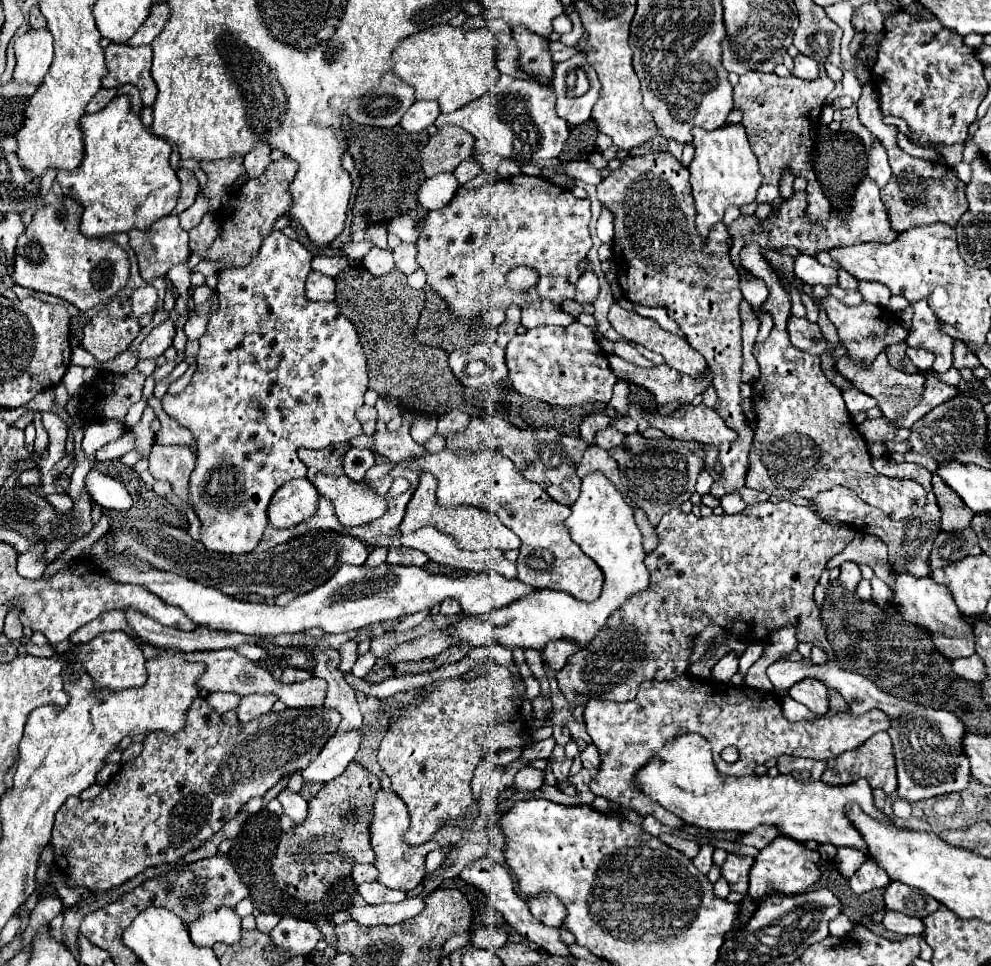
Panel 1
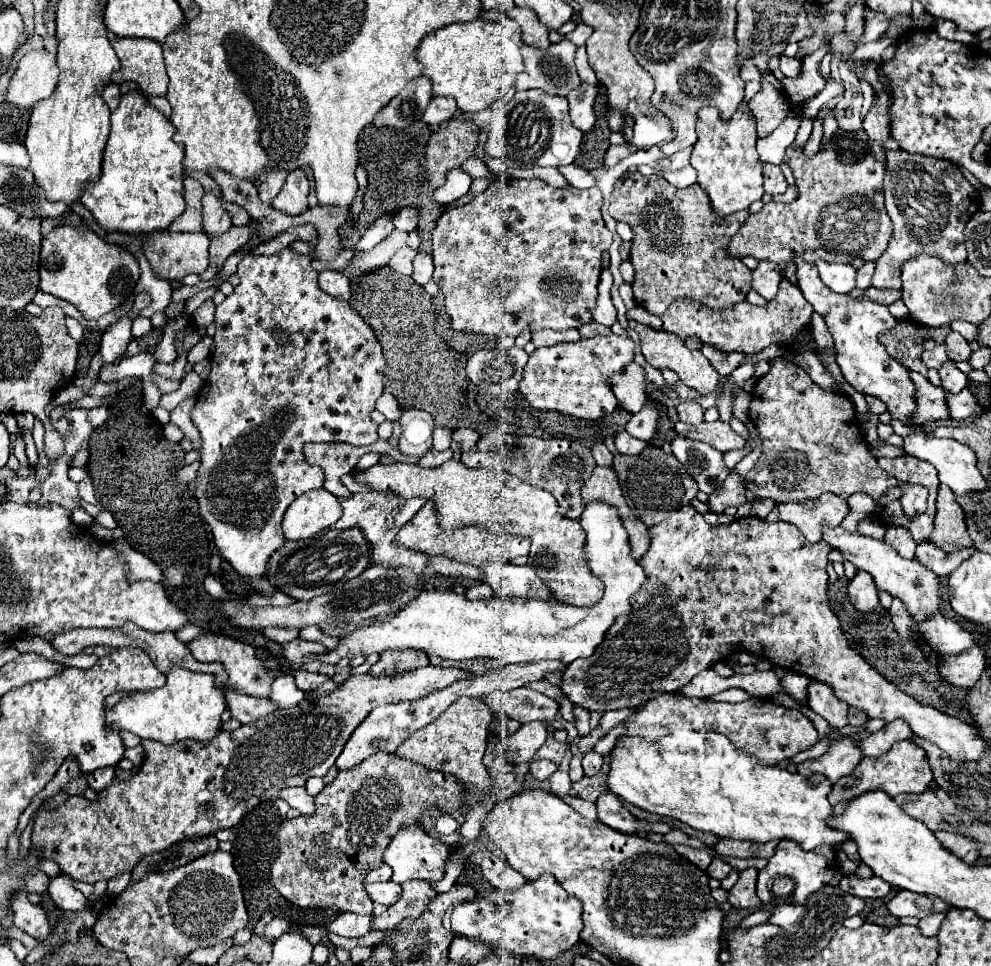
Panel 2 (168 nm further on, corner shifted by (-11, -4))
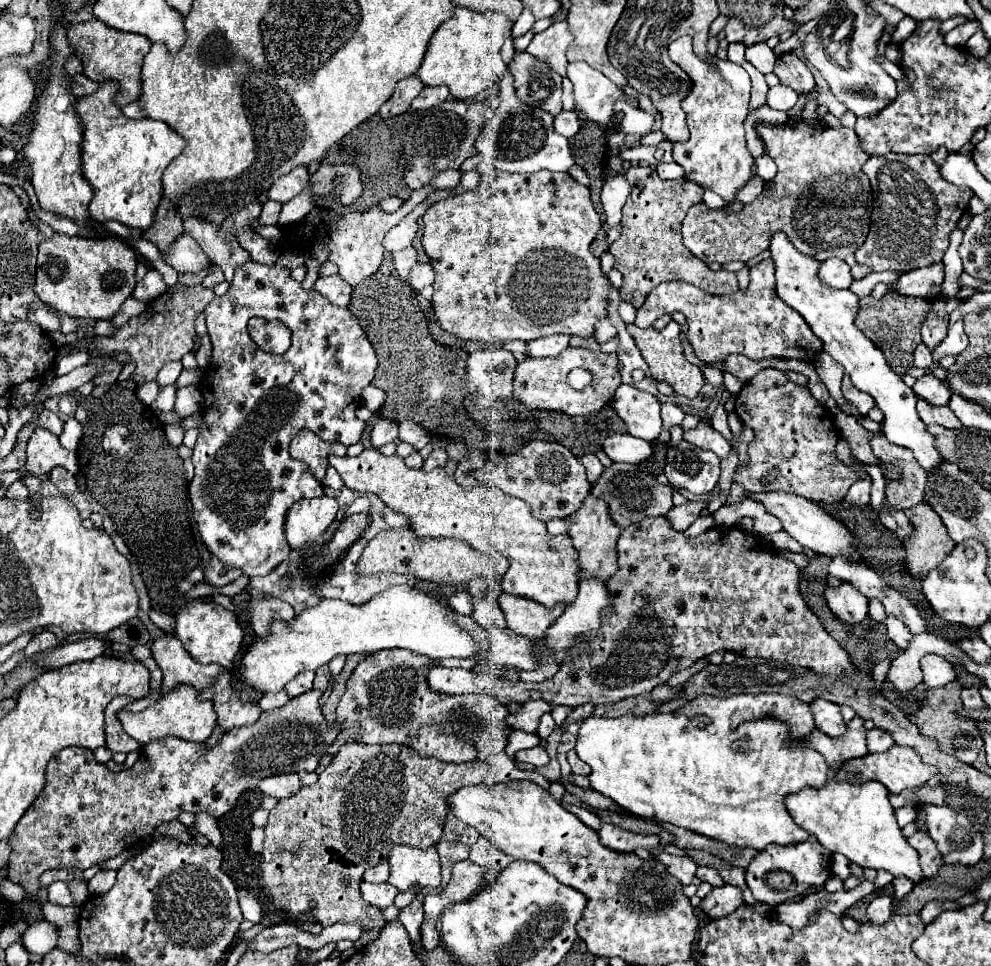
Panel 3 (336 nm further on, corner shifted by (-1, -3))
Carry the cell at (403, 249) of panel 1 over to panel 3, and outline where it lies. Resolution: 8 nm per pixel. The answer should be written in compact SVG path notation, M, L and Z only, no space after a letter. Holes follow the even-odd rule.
M419 262L419 264L413 268L409 282L411 282L411 286L413 286L413 288L421 290L421 288L425 288L425 286L433 284L433 278L435 278L435 274L433 274L433 268L431 268L429 264L423 264L423 262Z

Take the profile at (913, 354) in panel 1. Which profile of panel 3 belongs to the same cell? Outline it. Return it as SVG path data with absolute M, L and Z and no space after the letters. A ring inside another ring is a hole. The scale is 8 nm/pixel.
M919 344L913 352L913 366L917 368L929 368L933 364L933 358L931 358L931 350L925 348L925 344Z

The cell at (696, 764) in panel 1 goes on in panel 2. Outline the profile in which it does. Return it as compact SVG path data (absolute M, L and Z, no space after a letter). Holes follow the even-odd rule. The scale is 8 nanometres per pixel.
M679 731L663 739L647 743L639 737L621 737L611 751L611 773L607 777L607 787L613 789L627 803L645 809L649 813L671 817L687 823L697 831L707 831L723 839L745 839L755 843L767 843L771 839L791 839L801 845L801 849L811 851L823 843L839 845L849 841L849 835L827 825L829 817L829 783L817 787L809 785L809 779L799 773L789 773L779 767L761 767L755 759L731 745L731 741L713 731Z

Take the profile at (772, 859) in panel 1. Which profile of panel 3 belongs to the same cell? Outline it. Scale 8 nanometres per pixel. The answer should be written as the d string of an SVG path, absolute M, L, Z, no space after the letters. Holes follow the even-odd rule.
M815 838L811 840L805 840L805 842L799 842L795 846L769 846L769 848L763 848L753 860L751 864L747 866L745 870L745 880L747 880L747 886L751 888L753 896L763 902L763 904L769 904L769 906L779 906L787 900L793 900L793 898L801 898L803 894L809 894L807 890L813 888L815 892L823 890L825 888L825 882L827 878L831 876L831 866L829 866L829 858L831 858L831 852L825 850ZM773 870L785 870L793 876L793 882L795 882L795 890L789 892L789 890L783 890L783 892L771 892L771 886L765 882L765 874L773 872Z

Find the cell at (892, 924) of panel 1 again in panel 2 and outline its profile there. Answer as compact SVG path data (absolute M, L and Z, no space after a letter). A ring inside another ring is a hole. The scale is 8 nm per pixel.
M935 913L935 915L931 915L931 917L925 917L925 919L921 919L919 921L919 931L923 933L923 935L937 935L939 933L939 927L941 927L941 921L945 919L945 913Z

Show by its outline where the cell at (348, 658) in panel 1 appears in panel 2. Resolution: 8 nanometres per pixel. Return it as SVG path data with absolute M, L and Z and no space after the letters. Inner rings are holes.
M343 657L343 659L337 663L337 673L335 673L333 681L335 681L335 683L343 683L343 681L347 681L349 677L351 677L351 659Z

